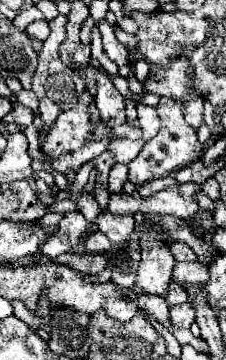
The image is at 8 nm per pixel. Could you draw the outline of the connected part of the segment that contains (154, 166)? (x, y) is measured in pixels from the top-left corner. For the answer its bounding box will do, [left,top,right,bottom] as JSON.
[128,98,204,186]

